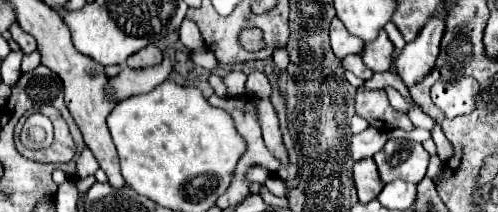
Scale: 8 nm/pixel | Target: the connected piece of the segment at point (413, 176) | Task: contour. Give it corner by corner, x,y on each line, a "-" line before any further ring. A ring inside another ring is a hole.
389,140
381,152
373,156
379,178
387,184
391,180
407,180
419,184
425,176
429,154
423,150
419,142
397,142

